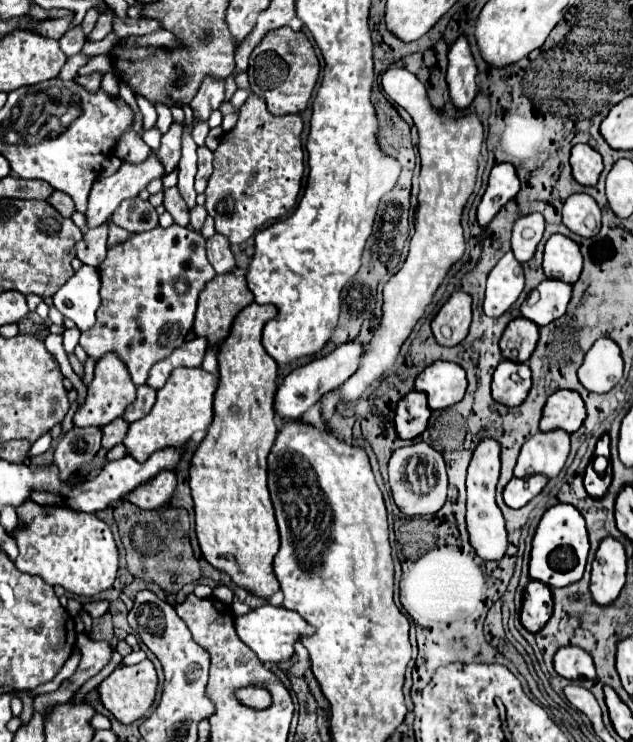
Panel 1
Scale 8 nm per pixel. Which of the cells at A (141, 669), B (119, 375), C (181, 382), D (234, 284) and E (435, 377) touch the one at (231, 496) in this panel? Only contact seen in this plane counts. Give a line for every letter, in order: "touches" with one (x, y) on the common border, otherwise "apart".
A: apart
B: apart
C: touches (213, 403)
D: touches (233, 319)
E: apart

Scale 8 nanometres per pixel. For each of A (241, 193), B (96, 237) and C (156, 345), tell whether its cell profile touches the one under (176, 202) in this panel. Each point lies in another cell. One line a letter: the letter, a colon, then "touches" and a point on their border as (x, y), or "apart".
A: apart
B: apart
C: touches (180, 225)

